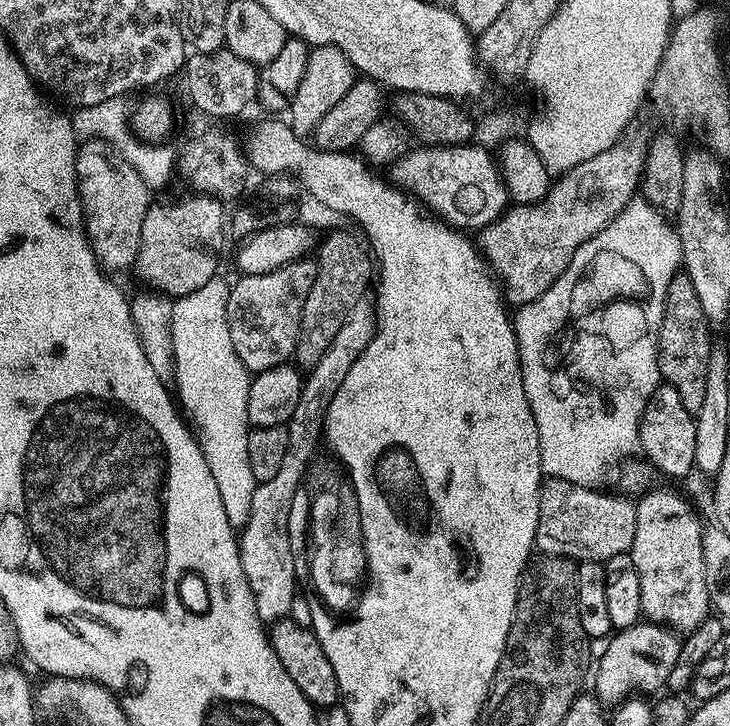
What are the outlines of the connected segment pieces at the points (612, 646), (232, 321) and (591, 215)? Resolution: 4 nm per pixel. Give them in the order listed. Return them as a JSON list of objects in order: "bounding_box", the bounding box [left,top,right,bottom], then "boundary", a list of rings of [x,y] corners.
[{"bounding_box":[594,622,681,706],"boundary":[[[641,622],[613,631],[603,645],[604,653],[601,656],[599,653],[594,664],[596,699],[604,706],[619,706],[637,694],[659,693],[659,688],[663,689],[667,685],[670,670],[674,670],[674,662],[678,662],[681,643],[681,637],[673,629],[655,622]]]},{"bounding_box":[226,258,317,373],"boundary":[[[312,258],[296,260],[270,274],[240,276],[237,284],[228,290],[226,322],[230,326],[230,342],[234,342],[234,354],[242,358],[249,373],[265,372],[293,359],[302,306],[306,306],[306,294],[314,286],[317,261]]]},{"bounding_box":[482,142,641,306],"boundary":[[[618,142],[602,154],[594,154],[594,158],[586,158],[578,162],[578,166],[574,166],[568,172],[559,173],[549,187],[548,194],[541,200],[531,204],[517,203],[512,206],[516,208],[509,207],[503,216],[483,229],[482,256],[487,267],[495,273],[498,280],[500,275],[499,283],[503,285],[503,299],[507,303],[509,300],[512,306],[519,306],[534,302],[534,298],[546,294],[546,290],[550,290],[550,286],[554,286],[556,279],[564,273],[566,266],[570,266],[570,258],[574,258],[578,246],[594,238],[594,234],[601,232],[623,210],[634,198],[641,180],[641,157],[639,155],[636,157],[630,149],[623,148],[623,143]]]}]

